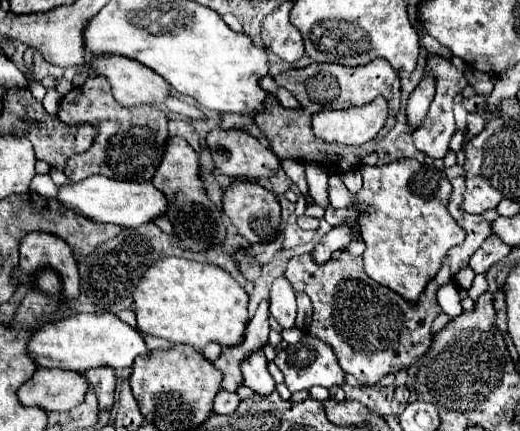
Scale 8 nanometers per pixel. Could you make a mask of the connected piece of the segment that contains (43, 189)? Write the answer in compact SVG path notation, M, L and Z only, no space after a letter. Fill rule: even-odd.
M45 174L45 176L35 176L35 178L31 180L31 190L35 190L35 192L41 194L41 196L55 198L57 192L59 192L59 186L55 186L55 182L51 180L51 176Z

